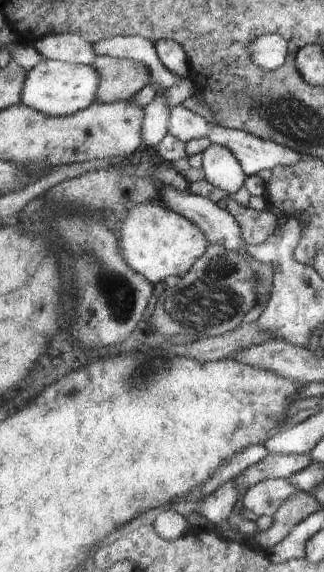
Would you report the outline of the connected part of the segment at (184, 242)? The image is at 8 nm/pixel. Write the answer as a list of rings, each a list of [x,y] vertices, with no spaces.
[[[147,201],[137,204],[129,212],[122,213],[122,225],[120,232],[121,254],[124,259],[140,275],[148,278],[153,284],[167,282],[169,277],[181,277],[207,252],[210,242],[205,233],[188,218],[177,214],[175,211],[159,204],[159,202]]]

